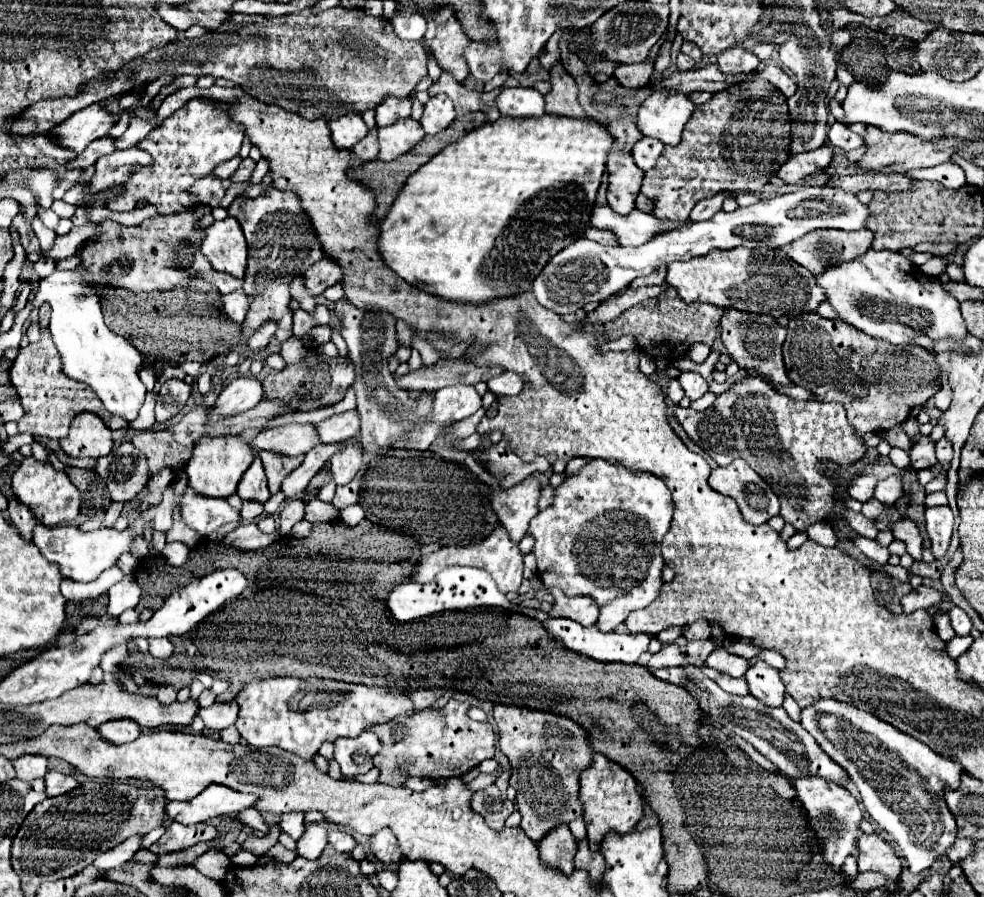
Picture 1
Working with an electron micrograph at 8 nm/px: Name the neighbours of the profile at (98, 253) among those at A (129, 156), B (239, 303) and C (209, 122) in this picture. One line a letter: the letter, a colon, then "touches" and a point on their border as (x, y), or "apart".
A: apart
B: touches (233, 291)
C: touches (171, 214)

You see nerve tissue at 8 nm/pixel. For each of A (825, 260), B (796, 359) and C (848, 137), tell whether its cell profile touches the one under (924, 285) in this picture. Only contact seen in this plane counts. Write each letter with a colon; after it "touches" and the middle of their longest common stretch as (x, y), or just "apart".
A: touches (842, 261)
B: touches (873, 337)
C: apart

